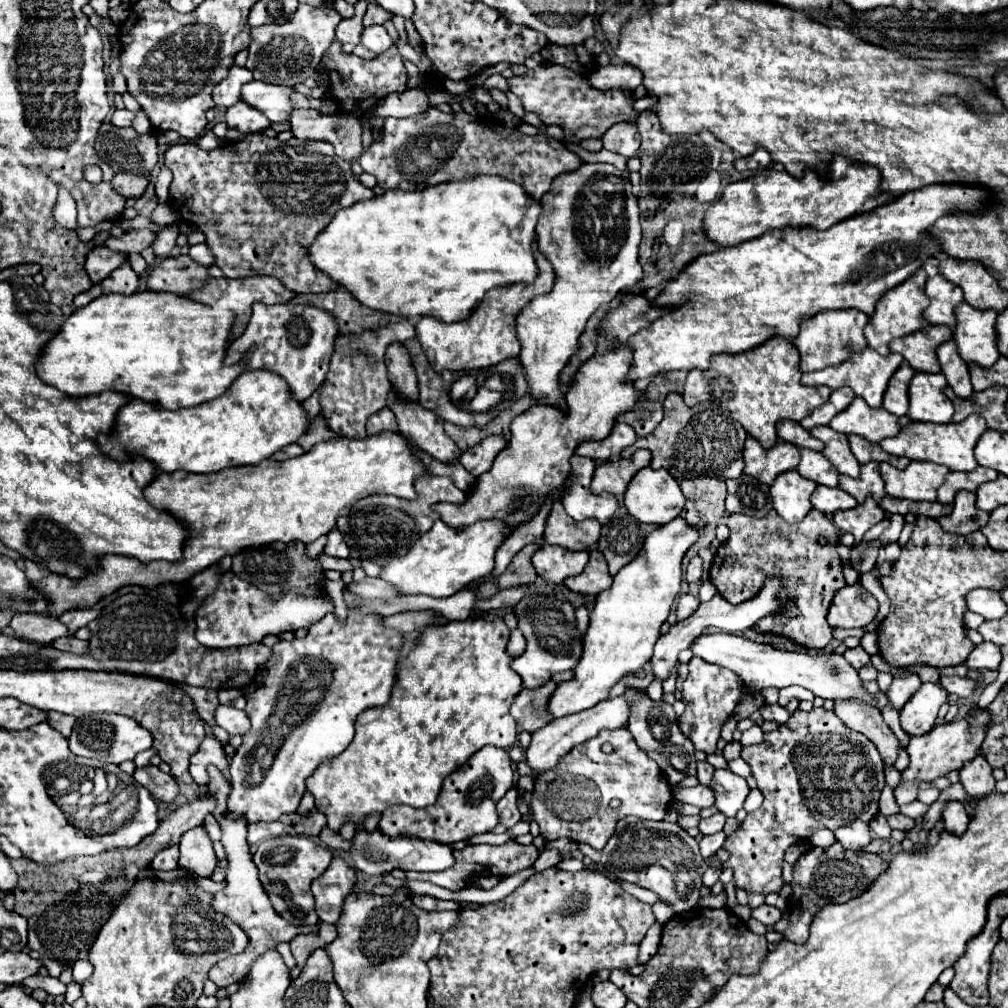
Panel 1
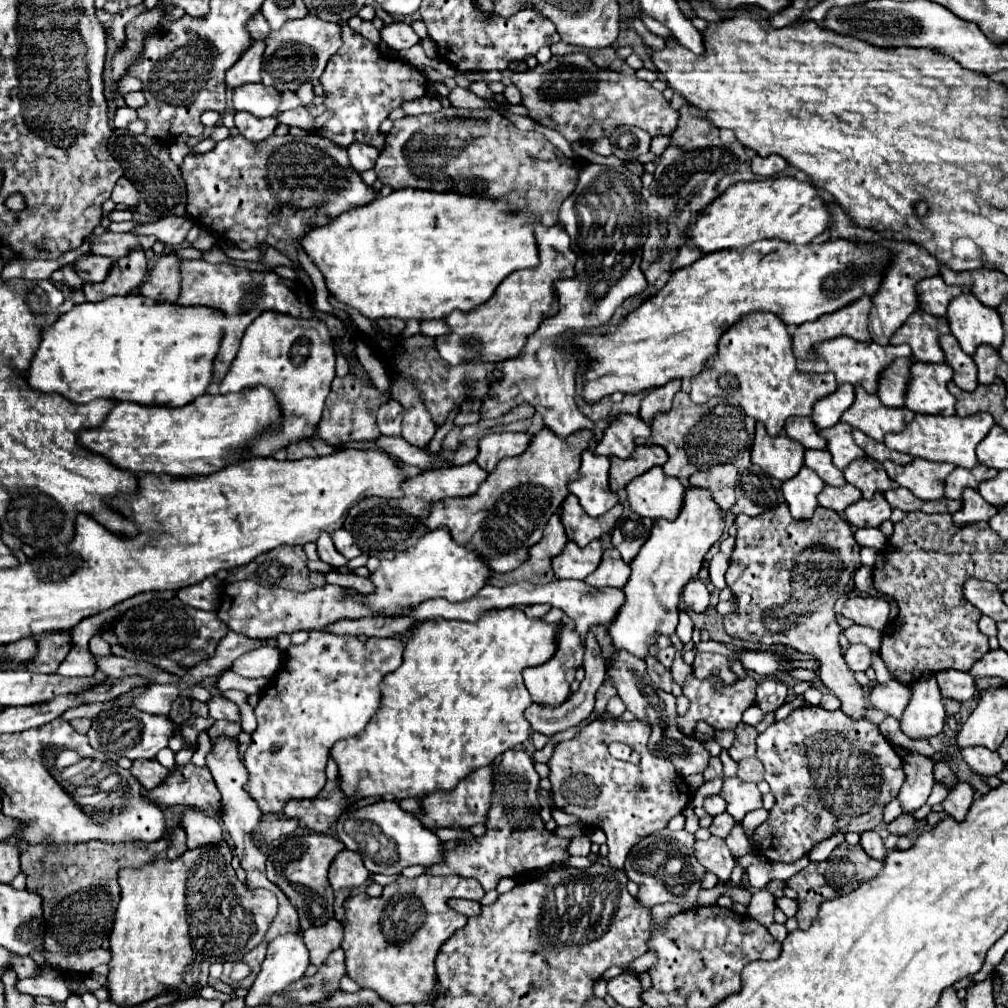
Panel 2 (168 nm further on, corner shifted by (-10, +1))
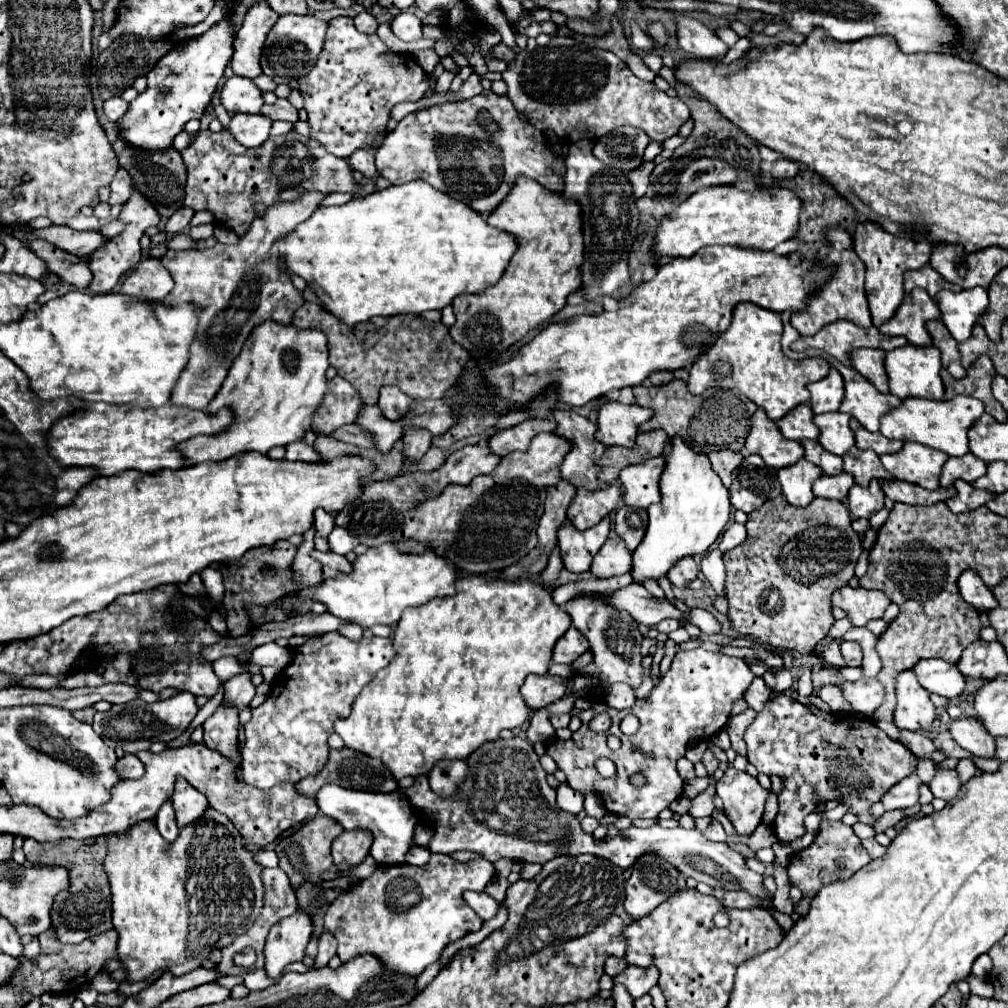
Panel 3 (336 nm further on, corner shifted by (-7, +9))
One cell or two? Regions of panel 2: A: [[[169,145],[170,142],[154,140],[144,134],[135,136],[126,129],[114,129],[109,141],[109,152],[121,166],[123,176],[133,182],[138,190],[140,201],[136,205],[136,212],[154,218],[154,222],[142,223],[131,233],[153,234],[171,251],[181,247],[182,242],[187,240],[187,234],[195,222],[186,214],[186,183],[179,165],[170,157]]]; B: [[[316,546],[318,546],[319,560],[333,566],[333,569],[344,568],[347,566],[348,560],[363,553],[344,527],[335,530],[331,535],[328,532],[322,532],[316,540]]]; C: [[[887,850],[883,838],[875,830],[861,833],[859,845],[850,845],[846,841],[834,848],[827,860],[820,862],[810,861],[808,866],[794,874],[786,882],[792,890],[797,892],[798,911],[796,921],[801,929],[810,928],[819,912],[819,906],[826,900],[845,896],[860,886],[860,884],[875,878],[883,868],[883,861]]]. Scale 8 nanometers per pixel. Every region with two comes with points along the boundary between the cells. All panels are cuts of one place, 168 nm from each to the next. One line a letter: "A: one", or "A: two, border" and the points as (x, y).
A: two, border (186, 216), (164, 216), (154, 221)
B: two, border (331, 535), (333, 546), (347, 560)
C: two, border (859, 845), (870, 856), (882, 861)

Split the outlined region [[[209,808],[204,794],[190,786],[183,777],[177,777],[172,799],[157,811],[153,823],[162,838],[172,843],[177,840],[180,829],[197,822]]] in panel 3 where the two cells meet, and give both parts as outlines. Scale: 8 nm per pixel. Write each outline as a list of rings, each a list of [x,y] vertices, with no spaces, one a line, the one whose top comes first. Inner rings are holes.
[[[177,777],[175,790],[170,800],[176,814],[177,827],[183,829],[197,819],[210,808],[209,801],[204,794],[190,786],[183,777]]]
[[[165,802],[165,804],[161,806],[161,809],[157,811],[153,823],[155,823],[159,834],[161,834],[165,841],[172,843],[177,840],[180,829],[177,827],[176,814],[172,802]]]

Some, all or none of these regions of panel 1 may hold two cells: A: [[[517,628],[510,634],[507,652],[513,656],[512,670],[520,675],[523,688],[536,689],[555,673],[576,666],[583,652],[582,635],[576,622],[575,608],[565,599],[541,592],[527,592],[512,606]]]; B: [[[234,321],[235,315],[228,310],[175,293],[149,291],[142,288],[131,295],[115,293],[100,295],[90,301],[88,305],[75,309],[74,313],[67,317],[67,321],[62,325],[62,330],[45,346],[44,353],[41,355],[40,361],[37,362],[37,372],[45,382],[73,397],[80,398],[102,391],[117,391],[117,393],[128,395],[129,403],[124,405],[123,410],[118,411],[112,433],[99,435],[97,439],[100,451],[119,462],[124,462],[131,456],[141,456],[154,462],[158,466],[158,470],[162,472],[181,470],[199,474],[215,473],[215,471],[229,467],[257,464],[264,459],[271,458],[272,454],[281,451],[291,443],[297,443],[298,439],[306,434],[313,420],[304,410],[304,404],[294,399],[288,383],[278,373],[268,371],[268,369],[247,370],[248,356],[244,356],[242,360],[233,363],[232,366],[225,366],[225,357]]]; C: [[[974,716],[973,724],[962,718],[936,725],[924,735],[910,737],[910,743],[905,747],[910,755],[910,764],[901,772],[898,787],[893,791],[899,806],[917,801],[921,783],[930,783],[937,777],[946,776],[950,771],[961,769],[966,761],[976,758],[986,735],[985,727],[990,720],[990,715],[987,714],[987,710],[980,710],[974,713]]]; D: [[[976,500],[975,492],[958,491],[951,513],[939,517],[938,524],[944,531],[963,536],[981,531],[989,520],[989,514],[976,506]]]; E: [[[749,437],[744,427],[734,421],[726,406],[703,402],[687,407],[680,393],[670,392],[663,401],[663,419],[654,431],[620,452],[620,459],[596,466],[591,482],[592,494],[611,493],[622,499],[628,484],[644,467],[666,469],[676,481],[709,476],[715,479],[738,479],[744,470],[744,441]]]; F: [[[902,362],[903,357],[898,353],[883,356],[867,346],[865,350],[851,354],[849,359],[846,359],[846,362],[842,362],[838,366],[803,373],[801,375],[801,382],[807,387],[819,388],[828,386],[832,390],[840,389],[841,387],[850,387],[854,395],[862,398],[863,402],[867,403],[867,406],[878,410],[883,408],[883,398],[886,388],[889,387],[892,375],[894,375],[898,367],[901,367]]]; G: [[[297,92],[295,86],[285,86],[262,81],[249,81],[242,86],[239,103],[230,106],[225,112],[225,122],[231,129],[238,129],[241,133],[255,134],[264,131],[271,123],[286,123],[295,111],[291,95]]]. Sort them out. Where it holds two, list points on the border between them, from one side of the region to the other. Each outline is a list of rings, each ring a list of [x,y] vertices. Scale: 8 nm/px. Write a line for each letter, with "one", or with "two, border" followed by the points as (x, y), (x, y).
A: two, border (516, 628), (523, 634), (524, 650), (513, 658)
B: two, border (247, 370), (244, 370), (220, 396), (193, 406), (169, 409), (142, 398), (130, 399)
C: one
D: one
E: two, border (620, 458), (629, 458), (639, 448), (645, 448), (650, 454), (649, 465)
F: one
G: two, border (241, 100), (245, 100), (255, 106), (271, 122)

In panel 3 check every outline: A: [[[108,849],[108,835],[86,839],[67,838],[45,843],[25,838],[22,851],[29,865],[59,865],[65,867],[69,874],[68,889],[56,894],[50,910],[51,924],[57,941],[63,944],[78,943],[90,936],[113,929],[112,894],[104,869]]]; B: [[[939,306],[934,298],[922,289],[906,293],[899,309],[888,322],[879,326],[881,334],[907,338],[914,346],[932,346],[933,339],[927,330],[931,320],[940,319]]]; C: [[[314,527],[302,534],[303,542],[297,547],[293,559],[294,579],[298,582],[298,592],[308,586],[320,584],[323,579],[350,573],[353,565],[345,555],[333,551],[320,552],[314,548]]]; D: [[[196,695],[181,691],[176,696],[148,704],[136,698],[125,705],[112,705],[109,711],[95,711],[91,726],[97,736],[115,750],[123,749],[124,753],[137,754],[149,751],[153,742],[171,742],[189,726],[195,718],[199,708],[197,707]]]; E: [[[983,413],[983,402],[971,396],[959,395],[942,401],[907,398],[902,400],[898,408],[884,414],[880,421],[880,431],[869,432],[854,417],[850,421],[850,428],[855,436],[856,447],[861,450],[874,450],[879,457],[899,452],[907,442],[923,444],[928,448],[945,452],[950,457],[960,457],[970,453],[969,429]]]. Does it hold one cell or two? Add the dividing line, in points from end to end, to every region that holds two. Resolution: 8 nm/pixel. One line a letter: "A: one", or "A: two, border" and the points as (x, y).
A: one
B: one
C: two, border (315, 549), (311, 554), (320, 564), (321, 575), (324, 578)
D: one
E: two, border (879, 431), (886, 437), (901, 439), (904, 442)

